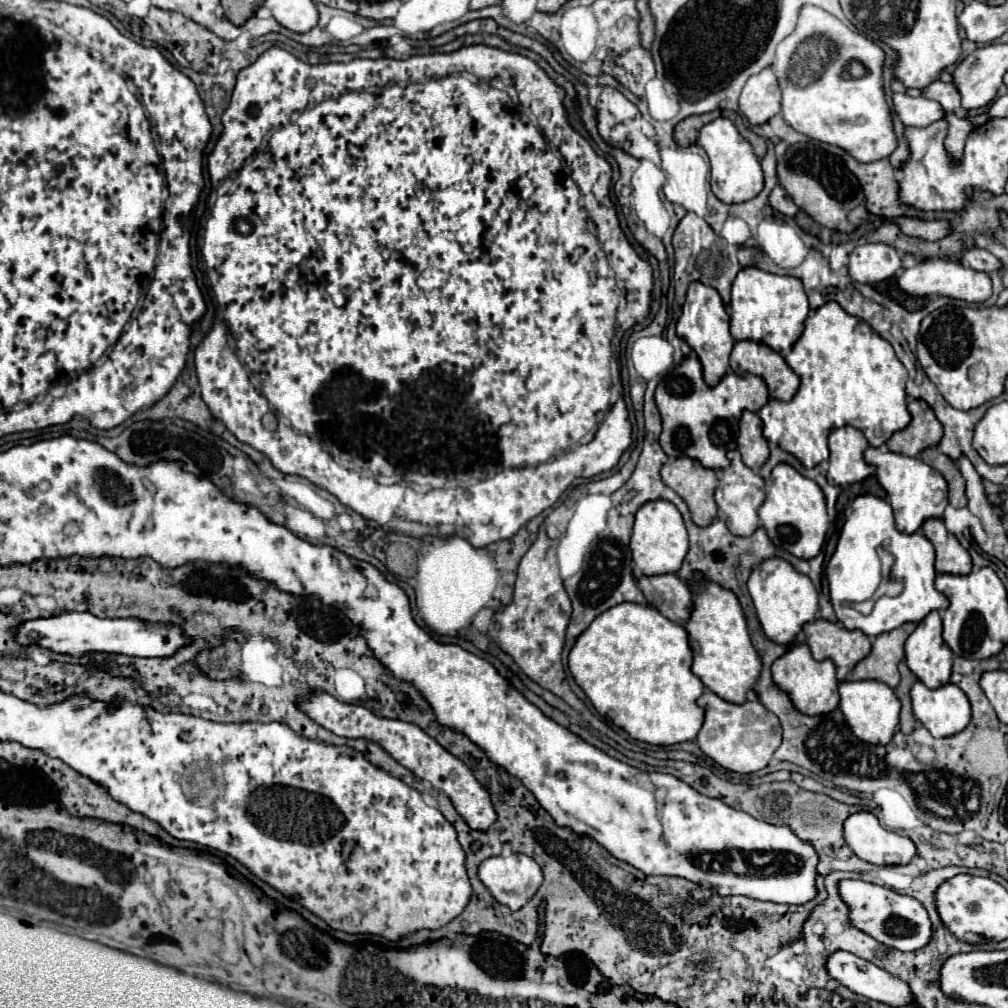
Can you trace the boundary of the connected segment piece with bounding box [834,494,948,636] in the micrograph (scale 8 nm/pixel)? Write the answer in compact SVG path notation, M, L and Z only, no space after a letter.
M870 494L858 496L852 502L850 512L856 512L856 524L860 524L860 528L872 528L872 532L876 532L876 540L880 540L880 546L894 556L892 578L902 582L904 590L898 598L880 598L868 616L862 616L852 606L834 604L836 616L844 624L844 628L862 630L866 636L878 636L878 634L890 632L890 630L906 624L906 622L920 622L932 610L948 608L948 598L944 594L936 592L936 588L934 588L934 580L936 580L934 548L924 534L910 534L908 536L908 534L898 532L894 526L894 516L892 516L890 504L876 498L876 496L870 496Z

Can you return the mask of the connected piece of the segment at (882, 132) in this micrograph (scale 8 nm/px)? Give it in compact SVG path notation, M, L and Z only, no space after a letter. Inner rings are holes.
M804 6L796 30L778 44L776 60L772 64L772 70L778 78L778 86L782 90L784 122L812 140L846 150L858 162L874 162L888 158L896 148L896 134L892 130L890 108L884 100L882 66L884 66L884 52L876 42L854 32L826 10ZM820 38L830 44L828 50L820 48Z

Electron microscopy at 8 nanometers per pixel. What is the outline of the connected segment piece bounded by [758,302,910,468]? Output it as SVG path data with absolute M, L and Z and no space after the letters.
M826 302L822 308L814 310L806 318L806 328L792 352L784 358L786 364L798 374L800 388L790 402L768 400L768 404L758 412L764 422L764 438L776 440L784 452L796 456L806 468L828 460L828 434L834 428L854 426L864 432L870 446L880 448L890 440L894 432L904 430L910 424L910 414L906 410L906 380L908 372L896 358L892 346L876 336L876 332L860 318L846 314L836 302Z

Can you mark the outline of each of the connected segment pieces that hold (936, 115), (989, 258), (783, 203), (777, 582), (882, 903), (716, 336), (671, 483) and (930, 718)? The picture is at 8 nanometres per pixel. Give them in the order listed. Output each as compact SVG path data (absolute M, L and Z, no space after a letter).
M894 92L892 102L894 102L894 112L898 114L904 126L928 126L944 118L944 110L934 100L912 98L908 94Z
M970 248L970 250L966 250L964 256L962 256L962 262L968 264L972 270L986 272L986 274L998 272L1004 266L992 252L988 252L984 248Z
M776 186L776 188L770 192L768 202L770 202L770 206L772 206L776 212L780 212L780 214L784 214L784 216L796 216L796 212L798 212L796 204L794 204L792 198L784 192L782 186Z
M770 558L758 564L748 580L748 592L752 596L758 620L764 634L776 644L790 644L802 626L816 620L818 612L818 592L808 576L796 572L786 560Z
M840 880L838 894L842 902L848 906L848 920L856 930L872 936L874 940L890 948L904 950L904 952L910 952L928 944L932 924L930 924L928 912L922 908L922 904L916 898L898 894L890 888L876 886L864 880Z
M692 282L687 290L682 316L676 324L676 334L682 338L700 358L704 370L704 382L708 386L716 386L722 376L728 372L728 358L734 346L734 338L730 334L730 316L724 310L720 294L706 284Z
M680 456L674 462L666 462L660 476L662 482L678 492L688 504L696 526L708 526L716 518L718 508L714 502L714 490L718 486L718 478L714 470L702 468L688 456Z
M916 682L910 690L910 700L914 716L936 738L952 736L970 722L970 702L956 684L930 690Z

